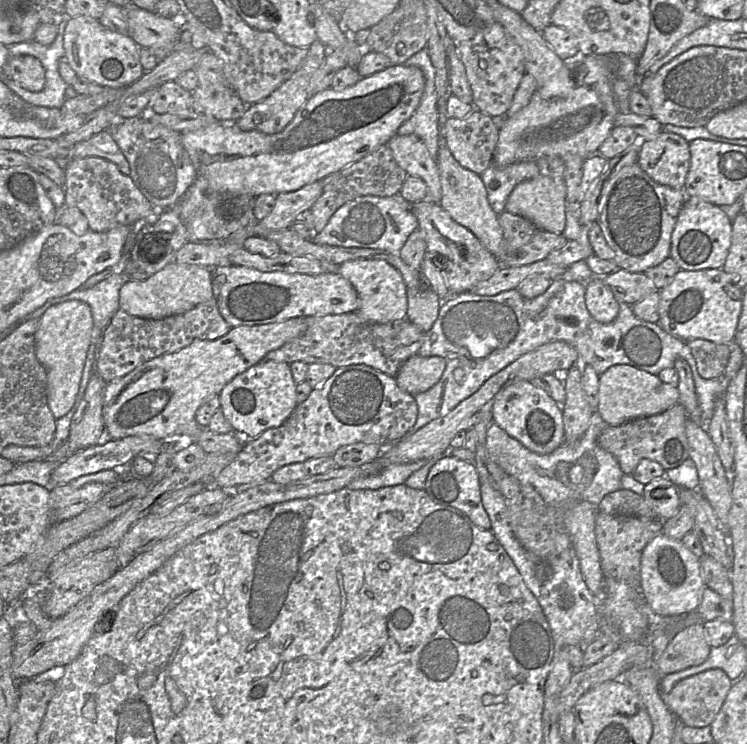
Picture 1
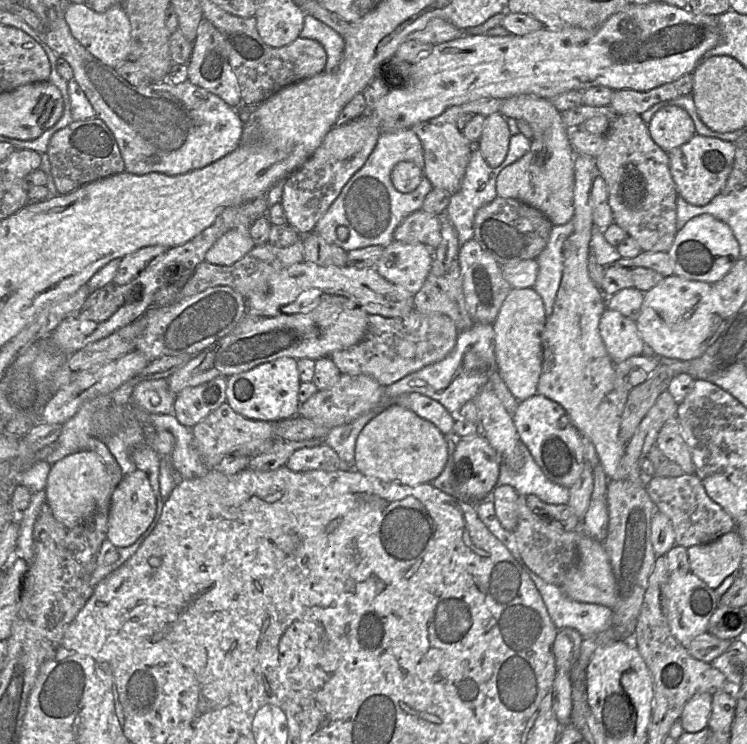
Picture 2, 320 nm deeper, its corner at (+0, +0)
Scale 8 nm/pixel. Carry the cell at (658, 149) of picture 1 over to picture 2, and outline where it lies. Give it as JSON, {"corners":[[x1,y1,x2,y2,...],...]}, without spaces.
{"corners":[[678,106,661,108,647,126,653,141,667,153,688,142,696,133,692,118]]}

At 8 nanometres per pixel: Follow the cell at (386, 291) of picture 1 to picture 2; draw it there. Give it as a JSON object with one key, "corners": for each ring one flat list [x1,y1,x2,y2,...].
{"corners":[[392,241,384,247,377,272,415,296,431,273,433,249,422,243]]}

